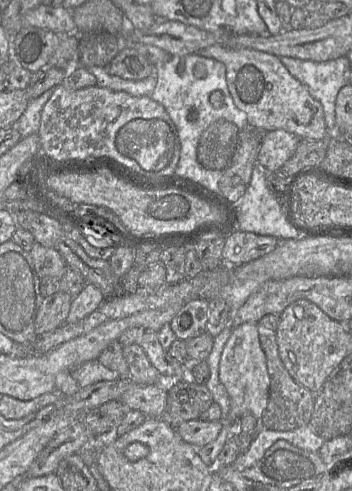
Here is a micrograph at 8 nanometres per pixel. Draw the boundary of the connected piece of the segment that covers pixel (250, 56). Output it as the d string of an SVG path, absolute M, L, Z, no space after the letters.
M224 44L208 46L197 54L225 65L229 92L236 107L246 114L252 129L262 133L284 130L301 140L311 141L328 136L322 105L288 72L279 57L250 48L230 48Z

